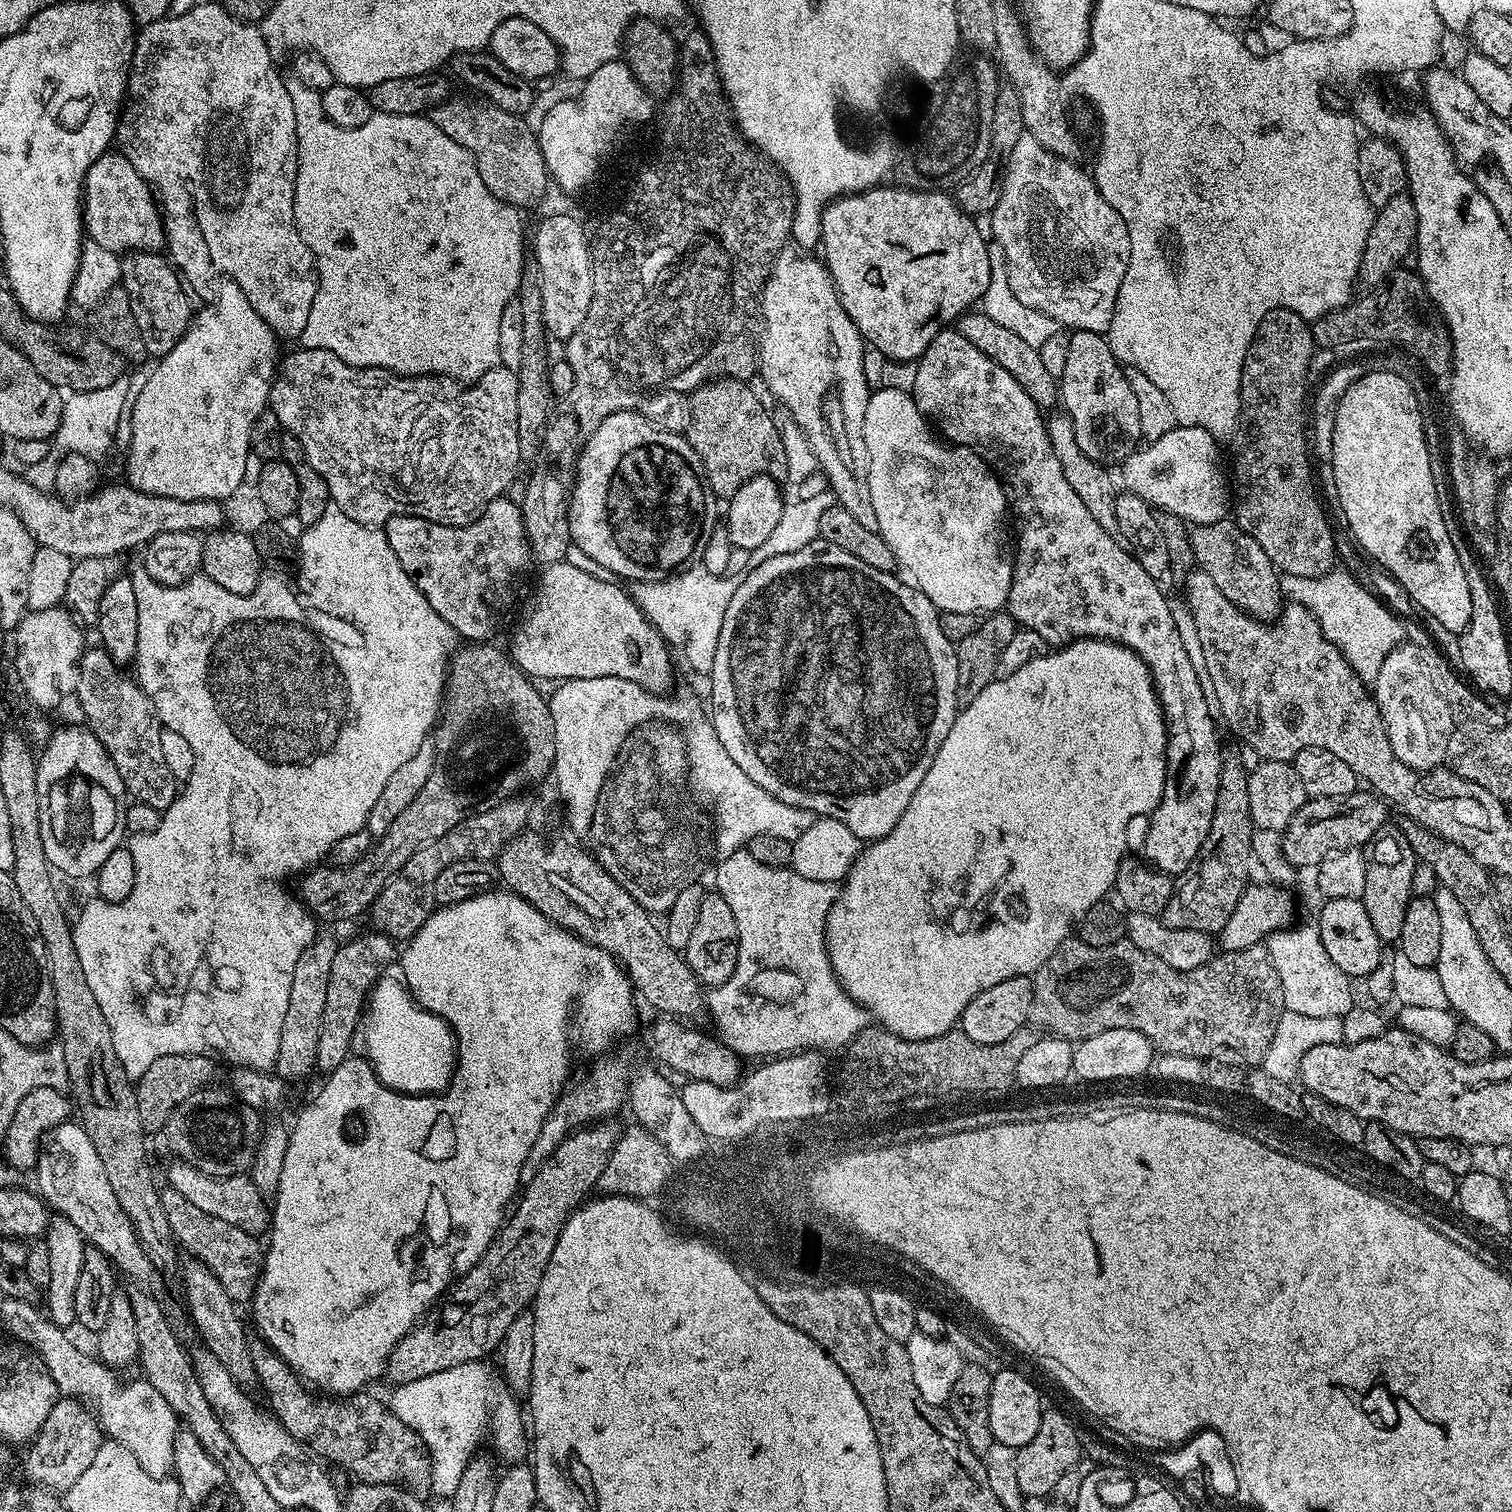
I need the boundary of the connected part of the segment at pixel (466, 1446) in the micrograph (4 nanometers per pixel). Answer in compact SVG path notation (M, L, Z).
M475 1360L474 1362L466 1362L462 1363L461 1366L450 1366L450 1370L438 1370L438 1374L430 1374L430 1378L418 1378L414 1382L410 1382L409 1384L397 1385L393 1391L394 1394L392 1396L392 1400L388 1402L389 1408L392 1409L392 1412L396 1417L402 1419L402 1422L406 1423L406 1426L410 1426L412 1430L414 1430L418 1435L422 1438L424 1444L427 1446L428 1456L431 1458L431 1478L429 1480L429 1491L434 1492L434 1496L439 1499L451 1499L451 1496L456 1492L458 1488L458 1484L462 1478L462 1471L468 1465L468 1460L473 1454L477 1451L476 1444L480 1443L492 1418L494 1415L494 1422L492 1424L492 1432L496 1435L494 1440L494 1446L497 1452L506 1460L505 1463L515 1464L521 1463L527 1459L527 1456L530 1452L530 1436L528 1433L528 1428L526 1425L526 1420L522 1418L522 1414L524 1415L523 1409L519 1408L516 1401L517 1399L512 1398L512 1401L506 1400L500 1403L498 1397L496 1397L496 1392L492 1389L492 1372L487 1368L487 1363Z

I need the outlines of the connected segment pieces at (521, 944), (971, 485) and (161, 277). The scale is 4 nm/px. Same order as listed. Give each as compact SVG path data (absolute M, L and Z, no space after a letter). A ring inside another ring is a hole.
M500 891L483 892L466 902L437 907L430 914L430 918L426 918L424 925L413 932L403 945L402 955L398 960L402 979L413 998L424 1008L441 1016L456 1033L456 1075L447 1089L427 1096L409 1096L406 1092L396 1092L387 1088L375 1075L364 1076L366 1061L363 1055L353 1054L342 1062L342 1066L327 1073L325 1080L328 1081L317 1090L316 1097L297 1114L296 1125L291 1125L289 1146L286 1147L281 1178L278 1179L274 1193L276 1204L274 1200L270 1208L270 1231L266 1236L268 1244L266 1240L264 1262L260 1266L250 1309L252 1308L252 1320L256 1323L255 1331L258 1336L286 1361L305 1385L317 1384L324 1391L321 1393L331 1394L336 1398L351 1396L364 1390L360 1388L366 1387L371 1380L385 1375L386 1361L394 1346L398 1346L404 1335L420 1323L425 1313L449 1291L453 1281L480 1261L482 1254L486 1254L492 1239L500 1231L506 1213L521 1187L520 1171L542 1130L542 1122L546 1122L554 1102L569 1083L568 1059L572 1052L568 1049L568 1039L573 1036L586 1051L596 1052L592 1054L607 1053L611 1049L608 1047L623 1034L624 1028L631 1026L632 1019L636 1016L636 1008L632 1005L634 985L616 957L598 946L588 944L576 933L561 928L515 892ZM351 1116L360 1120L361 1128L360 1136L353 1140L348 1137L348 1119Z
M877 387L869 395L868 405L866 406L866 418L864 419L864 441L868 451L870 502L874 502L874 514L878 518L876 531L890 546L890 550L894 550L894 558L897 565L901 569L905 568L912 575L910 577L911 583L919 588L922 594L926 594L926 598L930 598L930 602L940 612L987 614L1001 611L1008 602L1014 567L1013 557L1009 553L1008 556L1004 553L1004 520L1006 524L1006 513L1008 512L1008 500L1004 497L1004 487L1001 486L1000 480L996 477L995 472L989 468L988 463L980 457L979 452L972 448L945 446L937 439L934 432L934 437L932 437L931 431L933 432L933 429L930 427L929 421L920 413L918 406L913 402L911 392Z
M129 252L121 259L120 264L119 283L129 294L130 307L138 324L138 334L142 334L145 353L153 358L164 356L174 350L174 346L192 323L194 307L188 301L185 281L170 263L169 257L160 252Z

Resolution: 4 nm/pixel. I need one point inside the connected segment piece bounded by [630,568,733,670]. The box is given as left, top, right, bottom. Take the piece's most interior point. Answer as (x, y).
(693, 610)

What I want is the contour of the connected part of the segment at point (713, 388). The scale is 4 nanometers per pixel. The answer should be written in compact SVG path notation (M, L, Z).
M713 378L707 384L697 388L691 393L688 409L688 430L686 439L690 447L698 454L698 458L704 464L706 478L712 487L712 493L718 498L731 498L750 478L755 476L769 476L775 480L787 481L786 474L786 450L782 446L780 428L772 421L770 413L764 409L762 401L756 397L751 383L742 380L729 380L727 378Z

